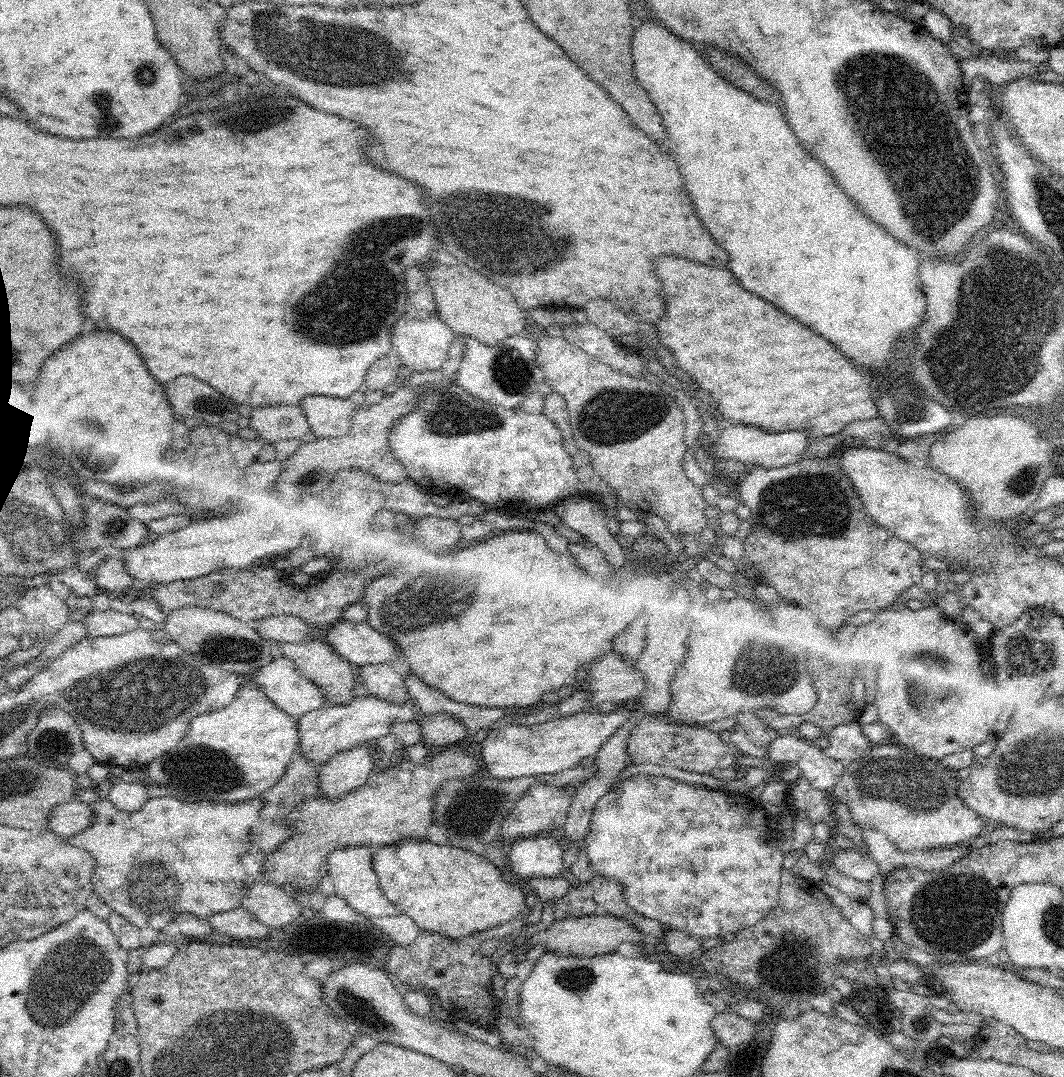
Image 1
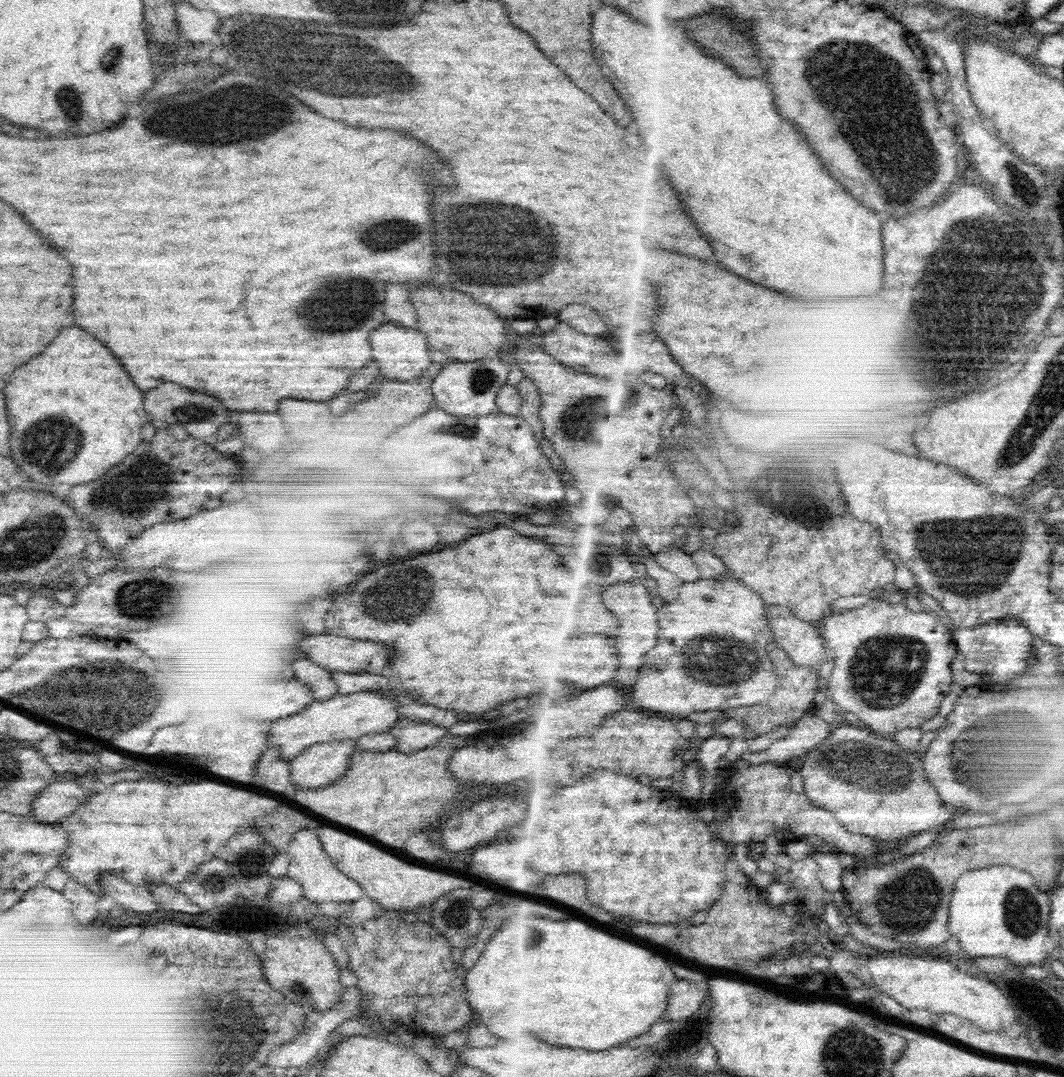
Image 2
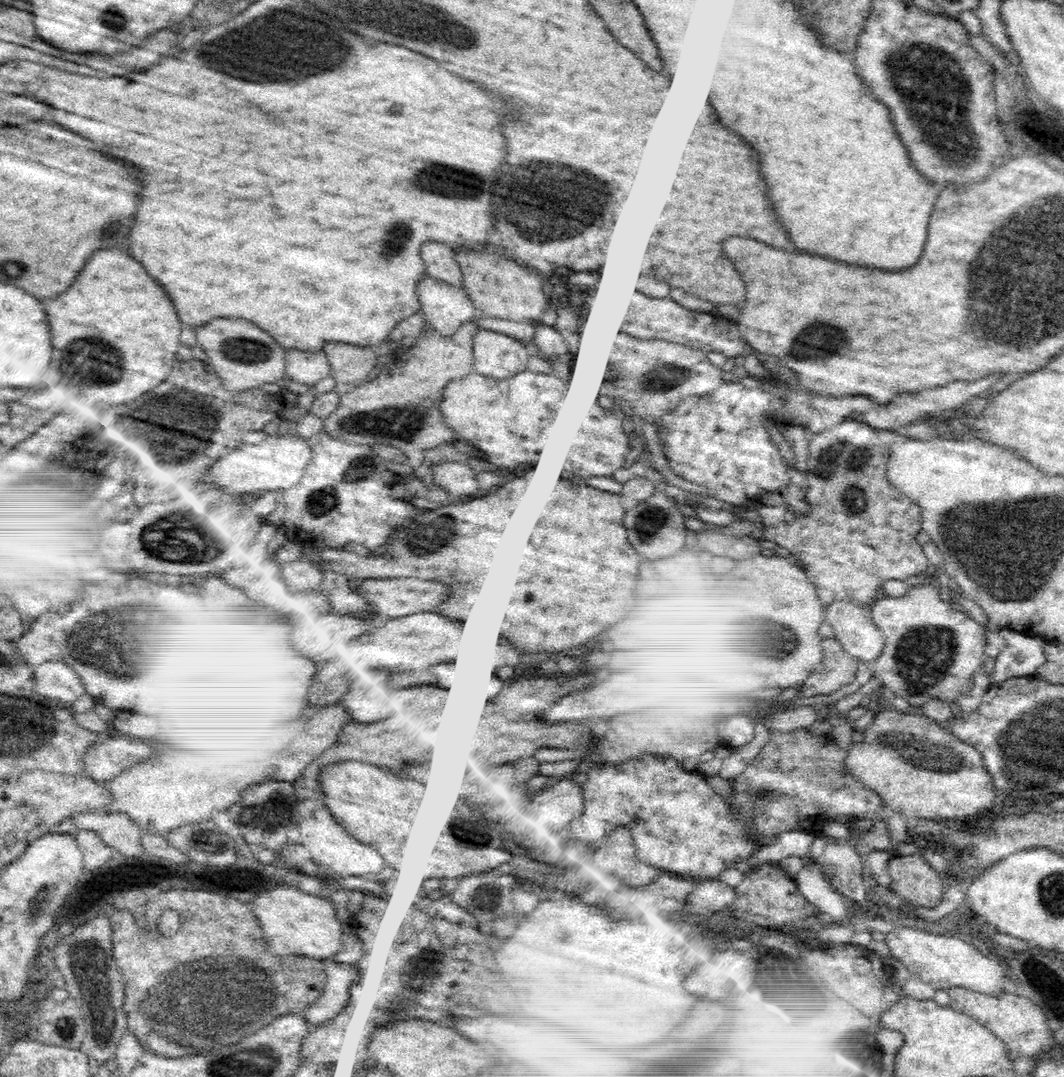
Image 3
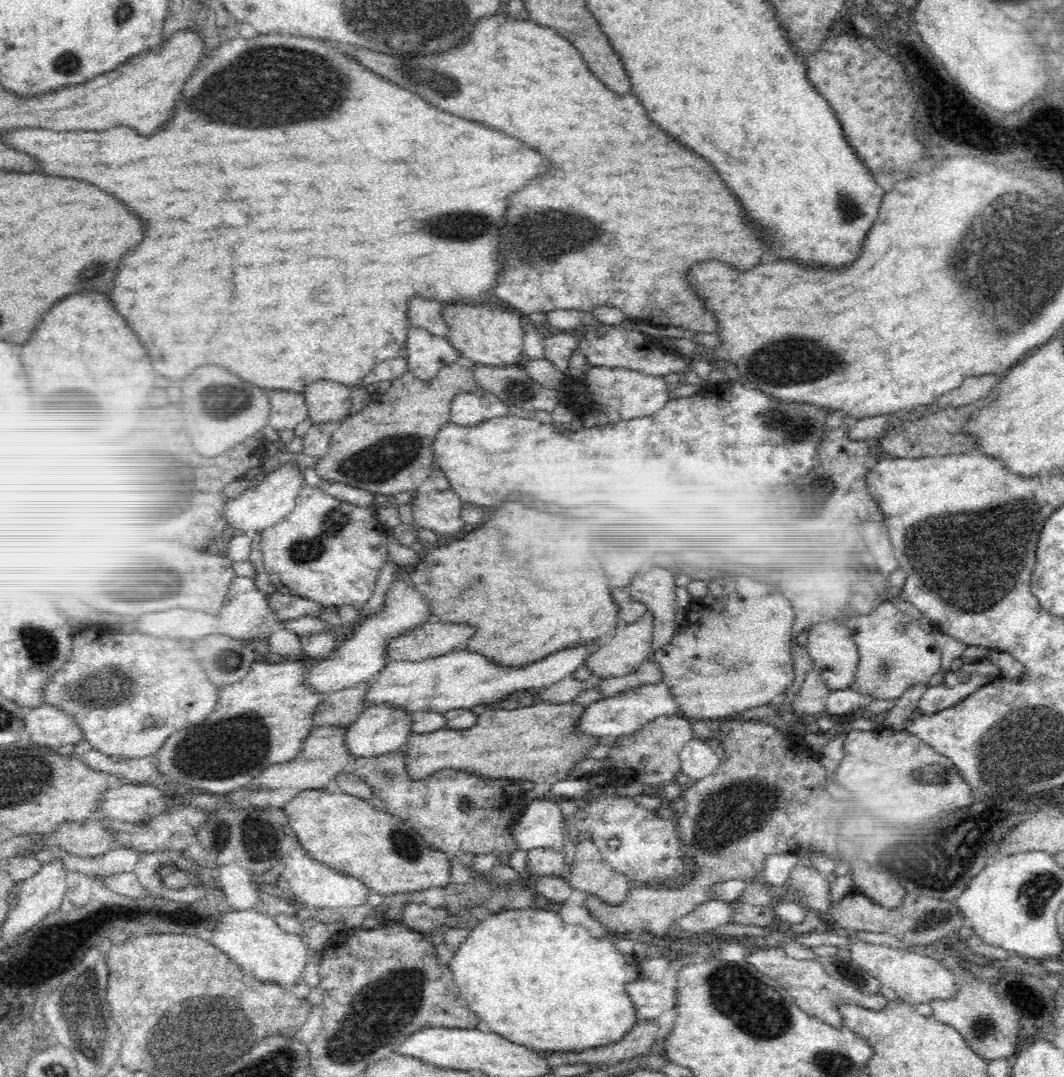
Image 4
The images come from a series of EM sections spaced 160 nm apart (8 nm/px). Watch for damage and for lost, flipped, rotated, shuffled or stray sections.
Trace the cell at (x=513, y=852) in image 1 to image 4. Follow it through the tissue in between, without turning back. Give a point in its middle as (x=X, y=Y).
(x=542, y=826)

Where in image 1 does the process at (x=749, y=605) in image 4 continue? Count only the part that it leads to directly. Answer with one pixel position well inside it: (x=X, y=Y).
(x=747, y=657)

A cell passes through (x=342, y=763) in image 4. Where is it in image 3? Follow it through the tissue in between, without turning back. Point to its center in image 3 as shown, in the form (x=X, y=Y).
(x=177, y=788)

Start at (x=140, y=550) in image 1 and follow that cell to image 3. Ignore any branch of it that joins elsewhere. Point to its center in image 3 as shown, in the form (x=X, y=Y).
(x=278, y=463)

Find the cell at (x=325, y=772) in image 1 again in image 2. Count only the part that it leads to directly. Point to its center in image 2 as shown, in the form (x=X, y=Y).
(x=327, y=763)

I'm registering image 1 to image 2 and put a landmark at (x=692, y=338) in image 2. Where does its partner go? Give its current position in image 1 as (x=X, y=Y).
(x=723, y=349)

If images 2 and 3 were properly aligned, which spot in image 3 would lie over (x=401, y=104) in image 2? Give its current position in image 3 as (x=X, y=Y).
(x=429, y=48)

